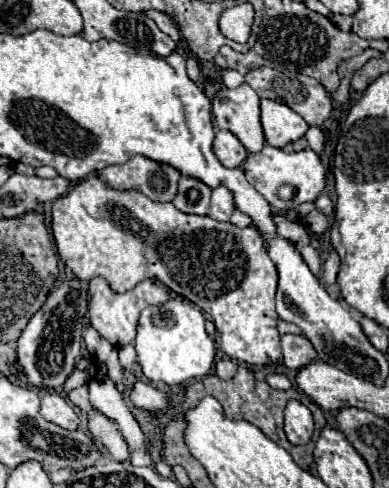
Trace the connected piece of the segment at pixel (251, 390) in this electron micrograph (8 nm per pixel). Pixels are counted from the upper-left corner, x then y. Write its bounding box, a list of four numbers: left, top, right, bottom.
[182,366,326,470]

